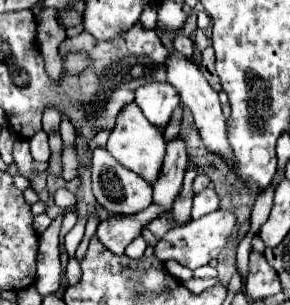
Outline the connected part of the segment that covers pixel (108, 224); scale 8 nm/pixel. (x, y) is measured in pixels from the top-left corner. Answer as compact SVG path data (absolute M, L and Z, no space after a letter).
M151 204L145 210L128 216L128 214L118 214L118 216L108 216L98 224L96 236L102 240L102 244L112 250L114 254L122 254L124 248L140 236L142 226L157 218L162 212L159 206Z

